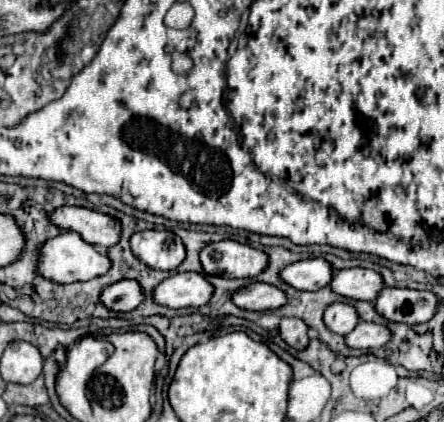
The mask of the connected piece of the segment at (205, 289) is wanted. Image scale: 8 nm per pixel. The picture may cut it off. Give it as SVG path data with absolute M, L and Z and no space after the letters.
M183 272L165 278L157 290L155 300L169 308L187 308L187 306L205 306L211 300L215 286L197 272Z

